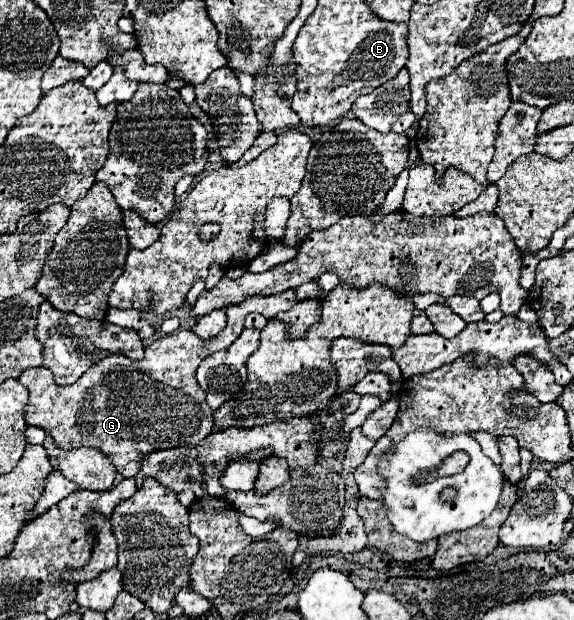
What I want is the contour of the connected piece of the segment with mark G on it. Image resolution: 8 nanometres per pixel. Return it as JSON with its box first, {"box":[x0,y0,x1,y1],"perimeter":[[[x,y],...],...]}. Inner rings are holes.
{"box":[18,290,296,478],"perimeter":[[[294,290],[274,296],[254,296],[242,304],[230,306],[228,324],[210,340],[202,340],[190,330],[180,330],[152,342],[146,348],[144,360],[130,360],[122,354],[102,358],[70,386],[56,386],[52,372],[44,366],[30,368],[18,378],[28,390],[24,420],[26,424],[48,430],[56,446],[62,450],[82,446],[98,448],[110,458],[122,478],[132,478],[138,474],[138,456],[174,446],[196,444],[212,432],[212,408],[206,404],[206,396],[194,378],[198,364],[206,356],[228,348],[240,336],[246,314],[258,312],[270,320],[276,318],[278,312],[290,310],[296,302]]]}

